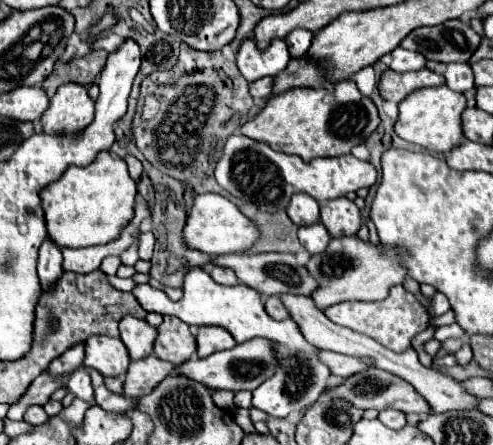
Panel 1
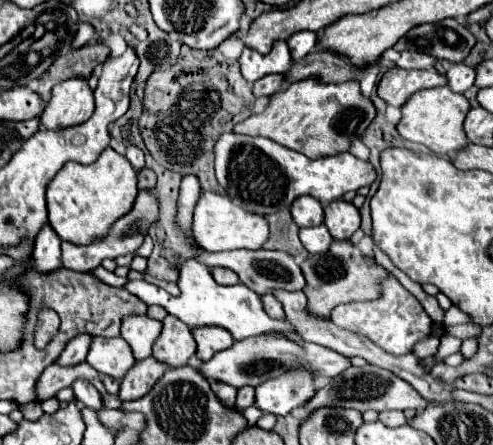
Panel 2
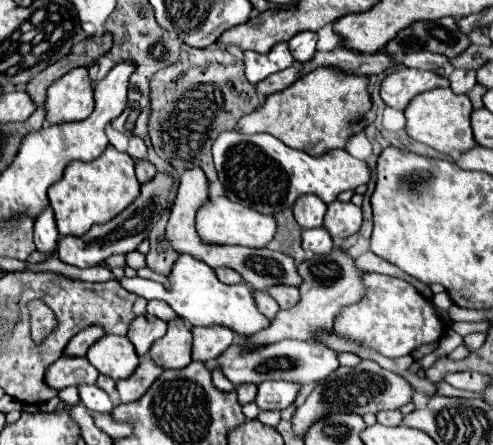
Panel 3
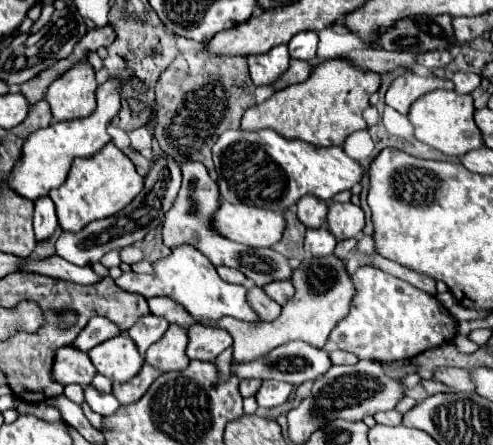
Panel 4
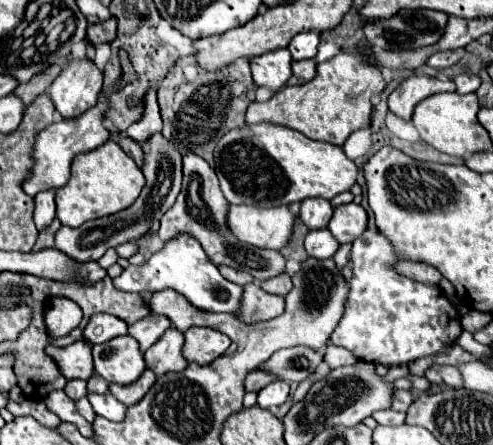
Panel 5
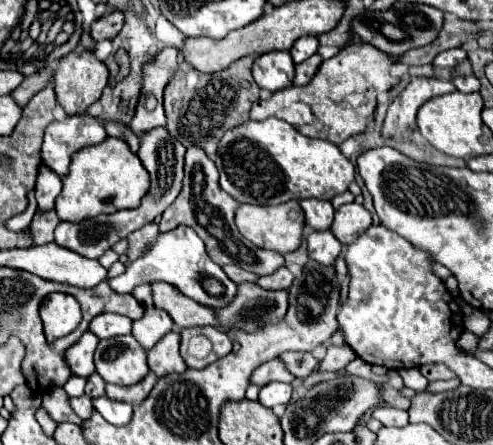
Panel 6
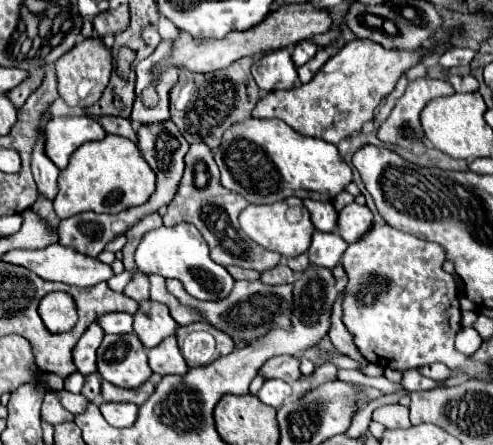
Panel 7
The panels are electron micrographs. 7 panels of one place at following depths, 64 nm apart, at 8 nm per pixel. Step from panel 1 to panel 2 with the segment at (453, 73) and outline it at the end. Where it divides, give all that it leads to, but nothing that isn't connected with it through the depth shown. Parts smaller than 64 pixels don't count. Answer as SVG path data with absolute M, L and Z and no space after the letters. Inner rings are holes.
M454 64L448 72L446 72L446 78L448 78L448 86L452 92L466 92L472 84L474 84L474 68L468 68L464 64Z

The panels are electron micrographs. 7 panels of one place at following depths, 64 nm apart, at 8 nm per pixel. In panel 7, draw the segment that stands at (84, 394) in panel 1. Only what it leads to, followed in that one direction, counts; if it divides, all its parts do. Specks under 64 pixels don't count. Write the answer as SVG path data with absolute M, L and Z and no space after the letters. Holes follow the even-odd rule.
M100 404L100 412L106 418L106 422L116 428L128 428L138 418L136 404Z

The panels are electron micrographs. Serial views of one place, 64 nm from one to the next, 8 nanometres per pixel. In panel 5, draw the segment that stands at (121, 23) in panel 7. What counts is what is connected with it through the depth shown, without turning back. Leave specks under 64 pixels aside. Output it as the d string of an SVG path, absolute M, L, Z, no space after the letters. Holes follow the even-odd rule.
M108 18L104 22L98 22L98 24L92 24L88 26L86 30L86 38L90 44L102 44L102 42L112 42L116 38L116 28L118 28L118 22L116 18Z

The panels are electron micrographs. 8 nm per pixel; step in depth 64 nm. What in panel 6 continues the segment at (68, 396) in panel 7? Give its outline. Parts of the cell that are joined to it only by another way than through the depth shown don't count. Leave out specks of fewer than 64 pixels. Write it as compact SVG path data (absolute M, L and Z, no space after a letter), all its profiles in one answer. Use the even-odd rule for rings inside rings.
M92 374L88 380L86 380L86 394L94 400L94 398L100 398L104 396L104 386L106 382L98 376L98 374ZM88 396L70 398L70 406L72 406L72 410L74 410L82 420L86 420L86 418L90 416L90 412L92 412L92 400L90 400Z

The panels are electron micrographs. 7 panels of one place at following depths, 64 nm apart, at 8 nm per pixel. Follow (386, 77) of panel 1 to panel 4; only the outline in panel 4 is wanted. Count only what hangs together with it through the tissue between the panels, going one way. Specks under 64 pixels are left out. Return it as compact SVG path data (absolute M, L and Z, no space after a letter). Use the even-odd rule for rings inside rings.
M406 72L404 76L396 78L392 82L392 86L386 92L386 104L392 106L394 110L398 110L400 114L408 114L410 106L422 98L428 92L434 90L454 90L454 84L446 78L438 78L434 74L428 76L418 76L414 72Z

